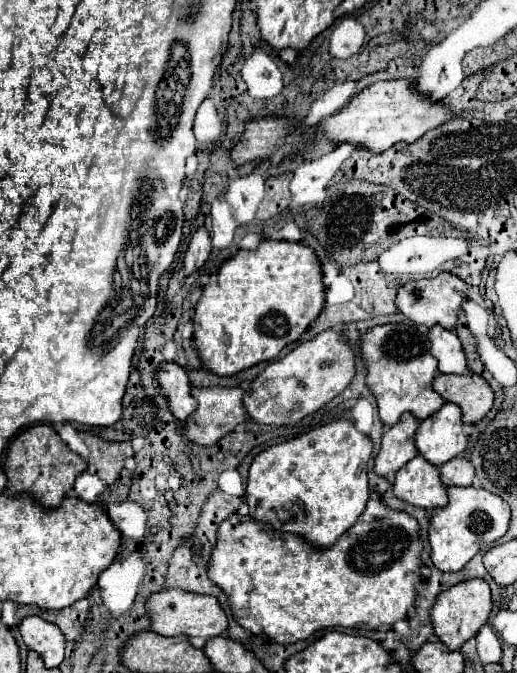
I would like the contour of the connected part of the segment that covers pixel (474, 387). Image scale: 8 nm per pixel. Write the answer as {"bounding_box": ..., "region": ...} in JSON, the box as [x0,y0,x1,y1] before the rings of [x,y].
{"bounding_box":[433,375,493,423],"region":[[[437,375],[433,379],[433,389],[449,403],[461,407],[463,423],[477,423],[481,421],[491,405],[493,405],[493,391],[487,381],[479,375]]]}

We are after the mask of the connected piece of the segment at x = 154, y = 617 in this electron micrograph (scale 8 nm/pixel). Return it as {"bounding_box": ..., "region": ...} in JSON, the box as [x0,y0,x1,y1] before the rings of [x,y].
{"bounding_box":[145,589,227,647],"region":[[[161,589],[159,593],[153,593],[147,603],[145,609],[149,613],[149,621],[151,621],[151,631],[171,637],[171,635],[185,635],[191,637],[189,643],[193,647],[203,647],[209,639],[223,635],[227,629],[227,615],[221,609],[221,605],[217,603],[217,599],[213,599],[211,595],[199,595],[199,593],[189,593],[183,589]]]}

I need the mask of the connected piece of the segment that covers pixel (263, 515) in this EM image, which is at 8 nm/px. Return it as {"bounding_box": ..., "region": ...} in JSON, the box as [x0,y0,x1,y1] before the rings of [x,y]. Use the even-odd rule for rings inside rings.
{"bounding_box":[245,419,373,549],"region":[[[337,419],[297,439],[261,451],[253,459],[247,477],[245,501],[249,505],[249,517],[275,527],[277,531],[295,533],[315,549],[331,547],[337,537],[341,537],[349,527],[355,525],[357,517],[367,505],[371,493],[367,483],[367,461],[371,457],[371,449],[373,445],[365,433],[359,433],[351,421]]]}

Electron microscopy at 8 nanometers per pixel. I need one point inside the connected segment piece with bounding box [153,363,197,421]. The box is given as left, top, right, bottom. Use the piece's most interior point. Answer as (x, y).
(172, 379)

